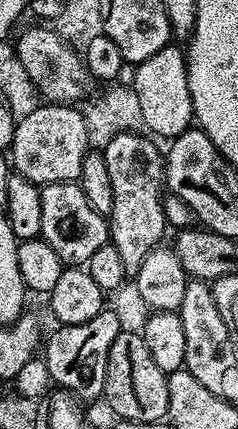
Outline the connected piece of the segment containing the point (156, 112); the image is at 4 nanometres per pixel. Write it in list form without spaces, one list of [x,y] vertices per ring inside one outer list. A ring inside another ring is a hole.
[[[176,44],[158,50],[136,67],[136,78],[132,89],[138,97],[143,127],[159,139],[171,140],[189,131],[194,117],[190,98],[187,57]]]

